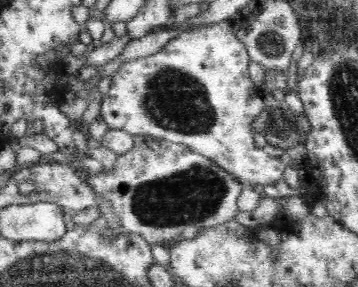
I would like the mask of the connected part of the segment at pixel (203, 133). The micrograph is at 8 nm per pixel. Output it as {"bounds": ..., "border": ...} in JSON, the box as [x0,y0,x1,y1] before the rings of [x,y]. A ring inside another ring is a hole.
{"bounds":[100,19,285,186],"border":[[[224,19],[207,25],[188,27],[155,53],[122,61],[111,76],[110,88],[102,98],[100,116],[110,129],[122,129],[133,135],[150,136],[176,144],[188,145],[194,152],[202,153],[216,164],[234,173],[242,186],[276,184],[285,174],[285,166],[278,157],[256,148],[254,132],[249,124],[260,116],[263,97],[256,94],[256,87],[249,77],[249,52],[234,33],[234,21]]]}

